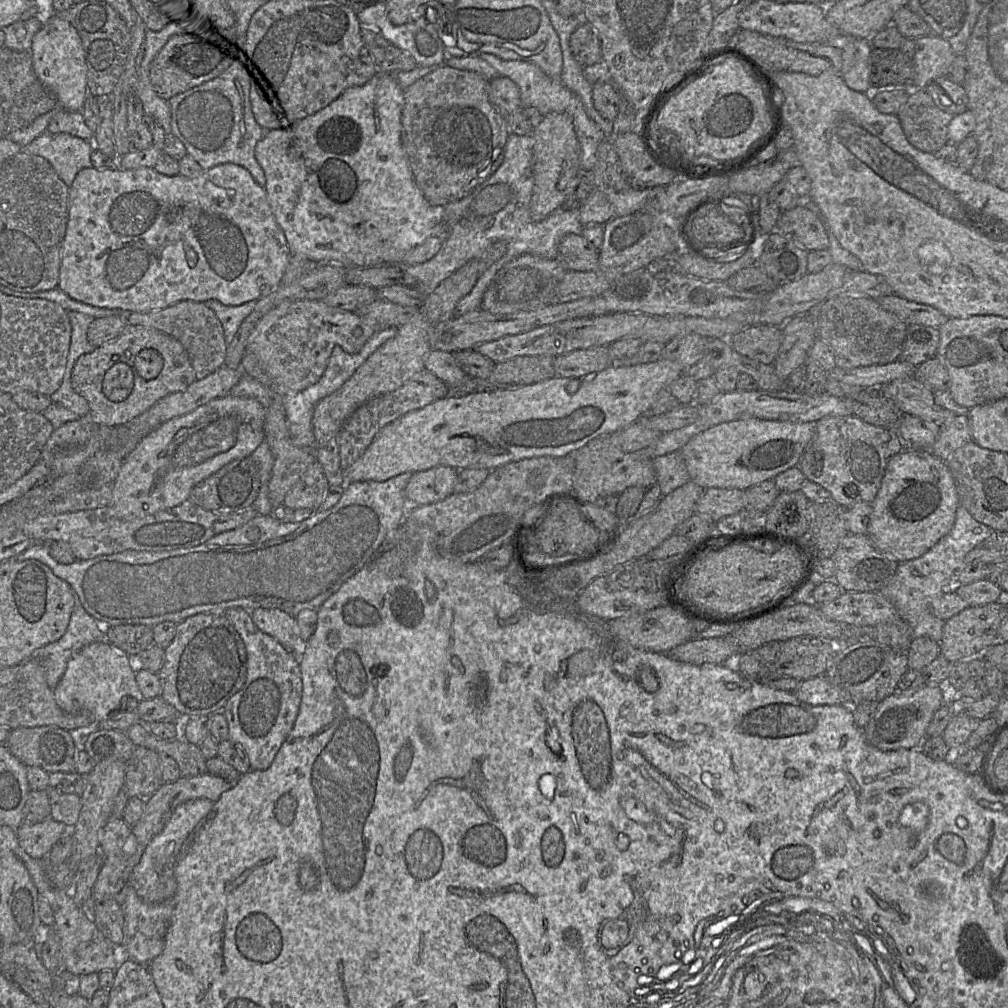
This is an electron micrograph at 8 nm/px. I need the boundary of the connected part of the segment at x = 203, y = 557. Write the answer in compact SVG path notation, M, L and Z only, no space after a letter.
M264 440L250 456L256 463L259 471L259 493L252 505L258 515L253 517L241 527L219 533L211 537L203 544L190 548L180 548L172 551L162 552L126 550L121 553L101 555L88 560L75 560L70 564L62 564L57 562L50 555L44 542L33 542L32 545L18 555L16 559L34 559L48 566L57 577L66 581L71 586L78 596L82 607L90 616L95 618L96 621L100 621L108 625L135 624L145 625L152 628L156 624L164 621L170 621L174 624L178 624L186 618L196 614L222 615L226 609L235 607L242 608L248 612L257 608L280 609L293 617L296 617L297 614L304 609L318 610L331 595L339 590L344 582L355 575L369 562L372 562L376 557L378 548L381 546L381 544L386 539L392 537L396 531L398 531L406 515L407 499L405 497L405 488L413 473L405 472L382 482L359 481L345 484L342 497L332 508L327 510L317 510L302 522L284 523L269 515L272 504L268 498L268 485L271 478L274 458L268 443Z

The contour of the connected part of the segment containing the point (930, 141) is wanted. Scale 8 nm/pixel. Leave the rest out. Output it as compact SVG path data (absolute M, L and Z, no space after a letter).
M912 89L907 102L897 114L907 140L917 149L935 153L949 143L948 128L954 115L942 111L926 89Z

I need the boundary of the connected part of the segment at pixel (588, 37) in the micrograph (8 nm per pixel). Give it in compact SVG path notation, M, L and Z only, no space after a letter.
M586 21L571 34L569 45L573 57L583 67L602 60L598 35L592 25Z

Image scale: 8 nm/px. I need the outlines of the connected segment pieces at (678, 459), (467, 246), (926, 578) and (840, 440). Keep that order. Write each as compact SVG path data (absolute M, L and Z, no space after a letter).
M680 451L653 458L653 466L662 495L667 495L690 480Z
M510 133L504 149L503 162L497 170L467 196L444 206L443 221L448 224L450 234L437 254L425 262L404 265L404 270L416 279L415 287L411 288L427 296L466 263L481 257L491 244L500 240L506 242L506 253L488 267L472 290L458 301L453 317L460 317L480 308L489 284L506 263L524 254L555 259L563 237L567 234L580 234L584 228L580 221L579 209L569 210L560 207L541 221L531 218L530 201L534 187L533 145L532 133Z
M961 505L957 507L951 531L921 556L898 563L895 575L879 590L895 607L898 616L912 628L914 638L927 636L940 644L944 620L932 613L932 601L957 584L965 556L992 534L993 530L975 520Z
M827 416L815 423L815 434L797 466L807 479L827 489L844 507L857 502L871 503L880 487L889 459L906 448L894 430L866 423L850 416Z

